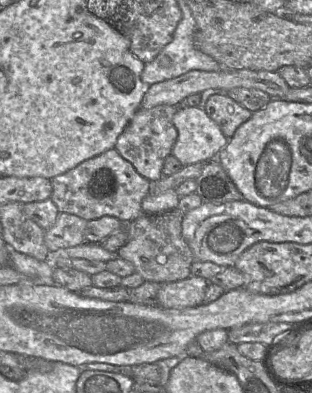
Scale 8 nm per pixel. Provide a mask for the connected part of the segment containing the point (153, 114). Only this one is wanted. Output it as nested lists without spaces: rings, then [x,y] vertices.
[[[158,105],[150,109],[139,109],[117,139],[114,149],[131,163],[135,170],[151,183],[162,177],[164,160],[172,152],[178,132],[173,124],[176,106]]]

